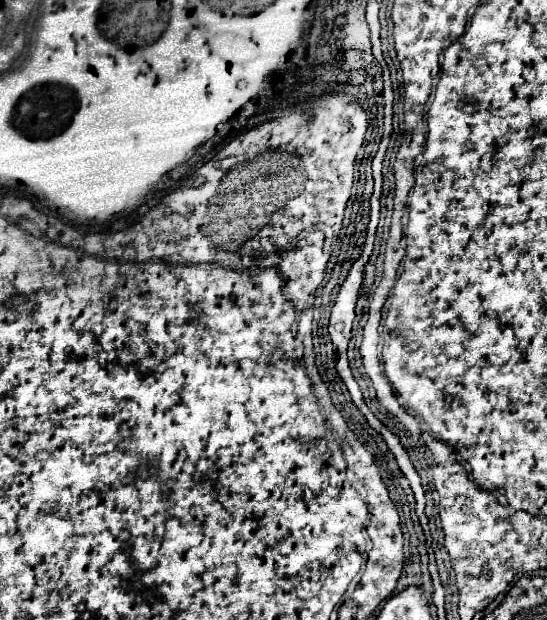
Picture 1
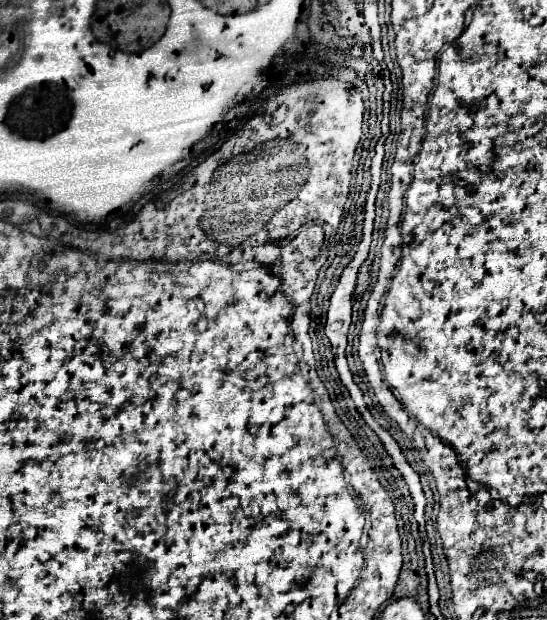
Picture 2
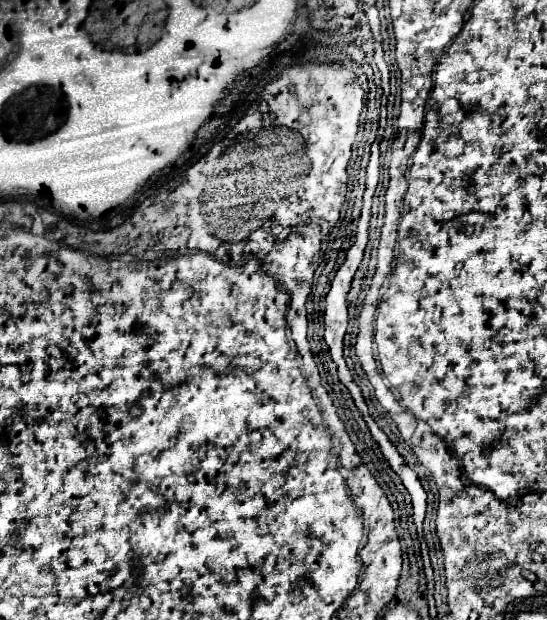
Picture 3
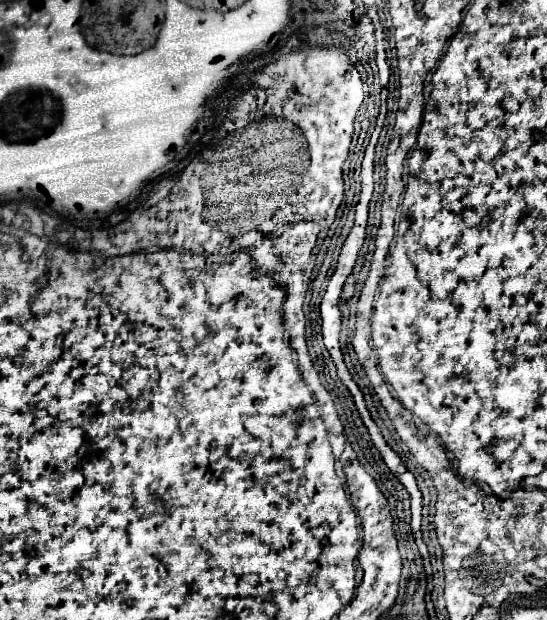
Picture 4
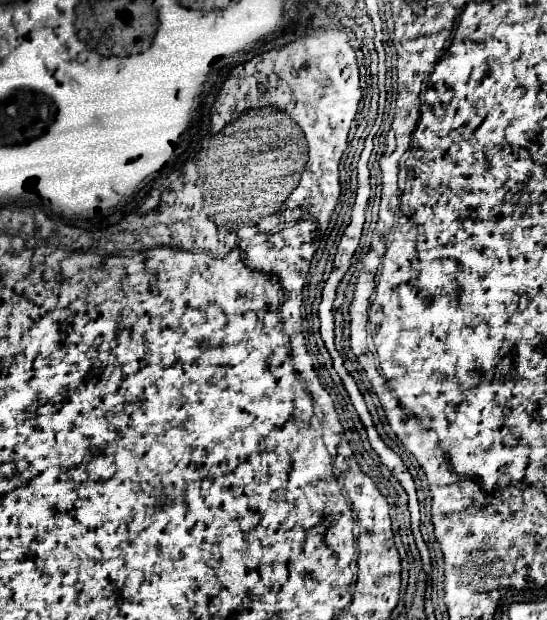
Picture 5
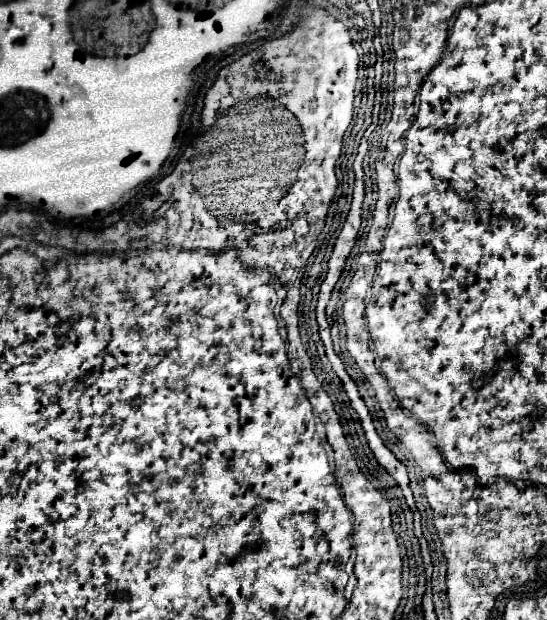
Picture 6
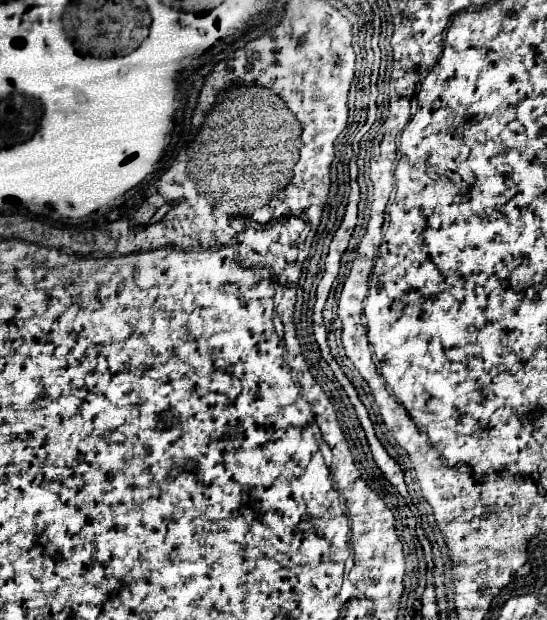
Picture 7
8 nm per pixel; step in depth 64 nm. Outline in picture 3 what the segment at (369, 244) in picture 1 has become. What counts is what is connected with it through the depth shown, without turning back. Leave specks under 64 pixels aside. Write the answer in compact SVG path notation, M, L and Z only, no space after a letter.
M358 232L354 246L348 250L346 262L344 262L342 268L336 272L336 278L334 278L334 282L332 282L332 288L330 288L330 292L328 292L328 296L326 296L326 312L324 312L326 332L324 332L324 338L322 338L322 334L310 334L310 348L312 348L312 352L328 352L328 350L330 350L332 360L334 360L336 366L338 366L338 376L344 380L344 384L348 386L348 390L350 390L352 396L354 396L354 390L360 390L360 388L352 382L350 370L348 370L348 366L346 366L346 362L344 362L344 354L342 354L342 350L344 350L344 334L346 334L346 326L348 326L348 302L346 302L346 294L350 292L350 282L352 282L352 278L354 278L354 274L356 274L356 270L358 270L358 266L360 266L360 262L362 262L366 244L368 244L368 232Z

